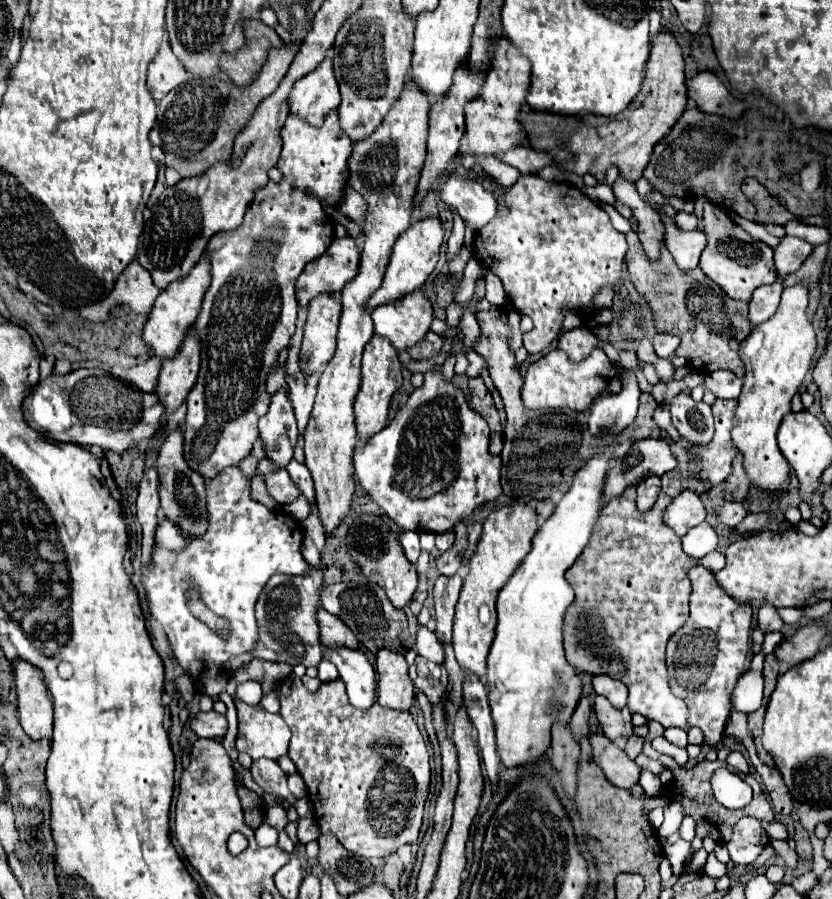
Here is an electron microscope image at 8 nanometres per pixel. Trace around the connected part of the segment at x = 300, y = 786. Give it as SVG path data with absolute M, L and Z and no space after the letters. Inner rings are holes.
M298 772L288 776L288 788L296 798L301 798L307 793L305 782Z

